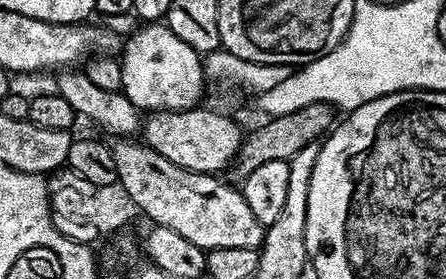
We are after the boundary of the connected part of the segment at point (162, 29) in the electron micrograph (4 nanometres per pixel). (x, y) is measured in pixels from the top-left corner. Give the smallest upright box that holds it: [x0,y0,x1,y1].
[120,22,208,113]

